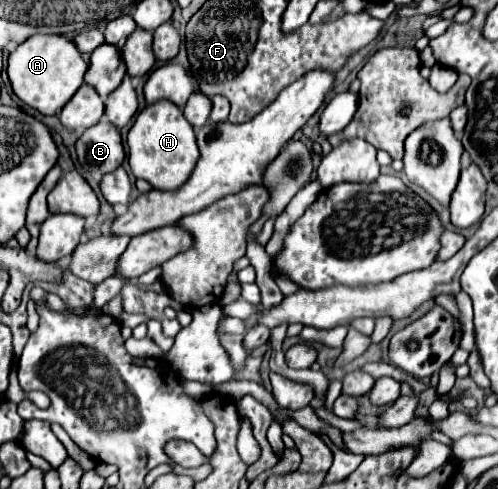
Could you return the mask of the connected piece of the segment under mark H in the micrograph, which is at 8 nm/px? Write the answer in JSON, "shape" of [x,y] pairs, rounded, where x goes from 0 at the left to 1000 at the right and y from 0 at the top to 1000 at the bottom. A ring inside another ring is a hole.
{"shape":[[[319,204],[279,229],[255,274],[255,299],[267,360],[295,368],[315,389],[355,389],[367,380],[400,323],[388,258],[371,245],[363,221],[339,204]]]}

